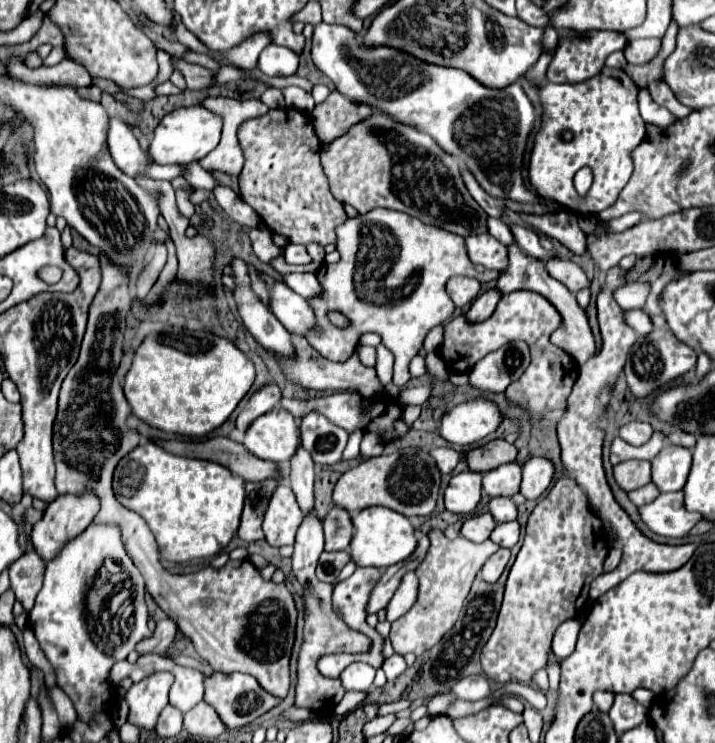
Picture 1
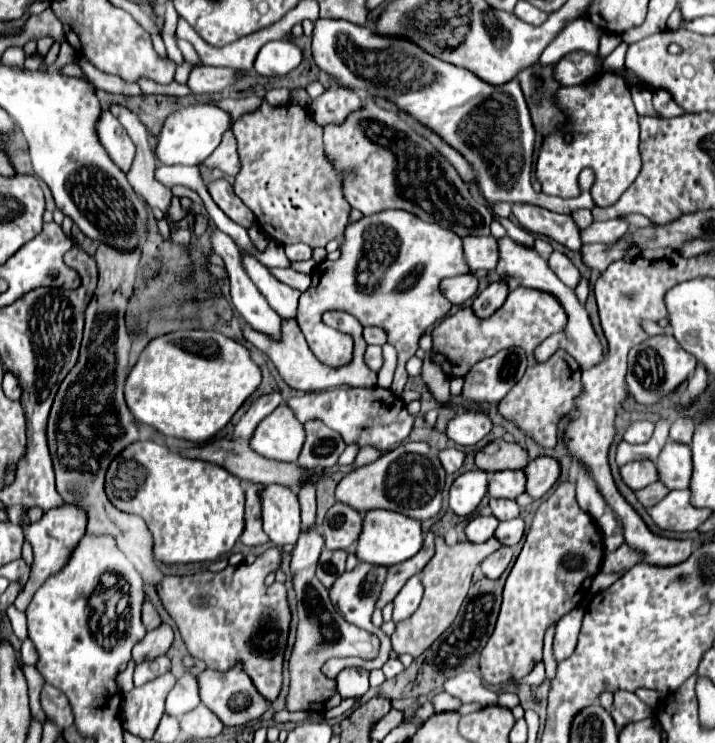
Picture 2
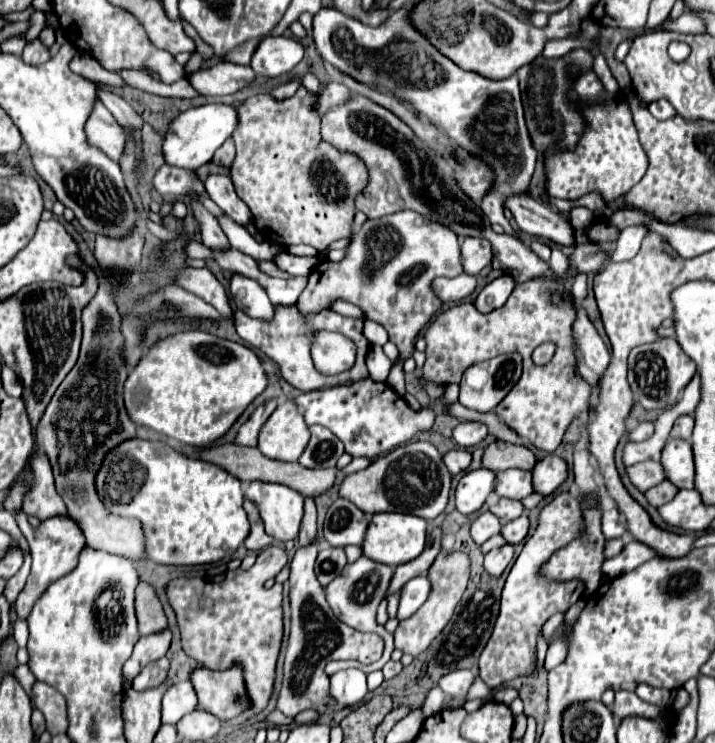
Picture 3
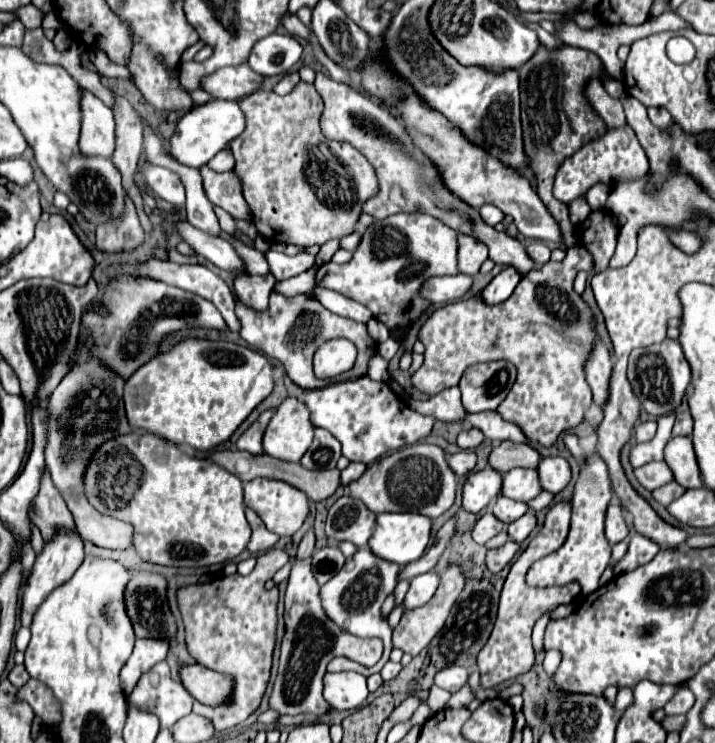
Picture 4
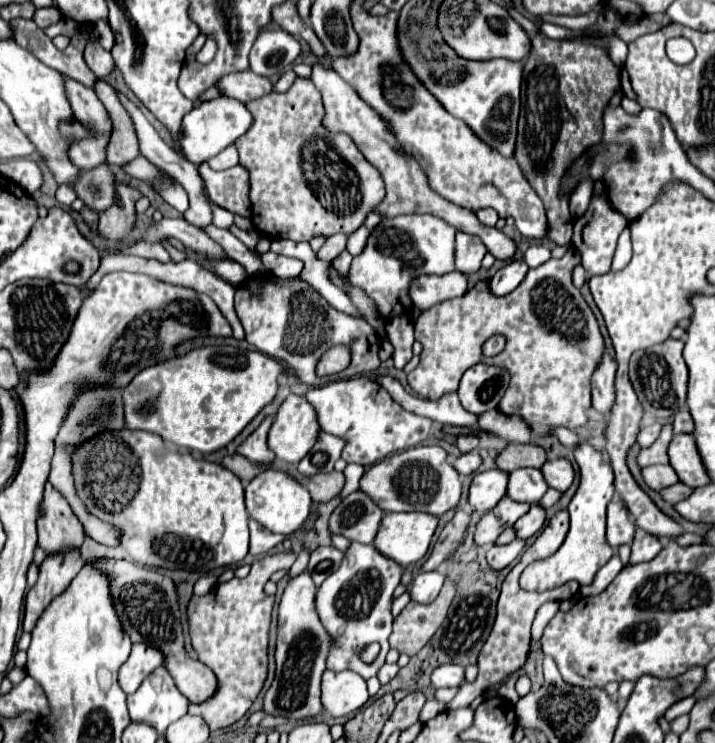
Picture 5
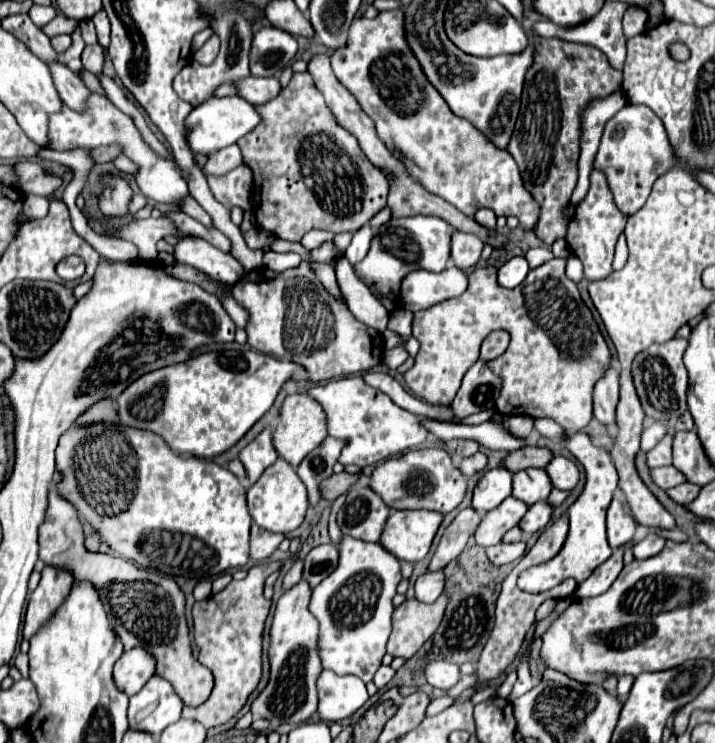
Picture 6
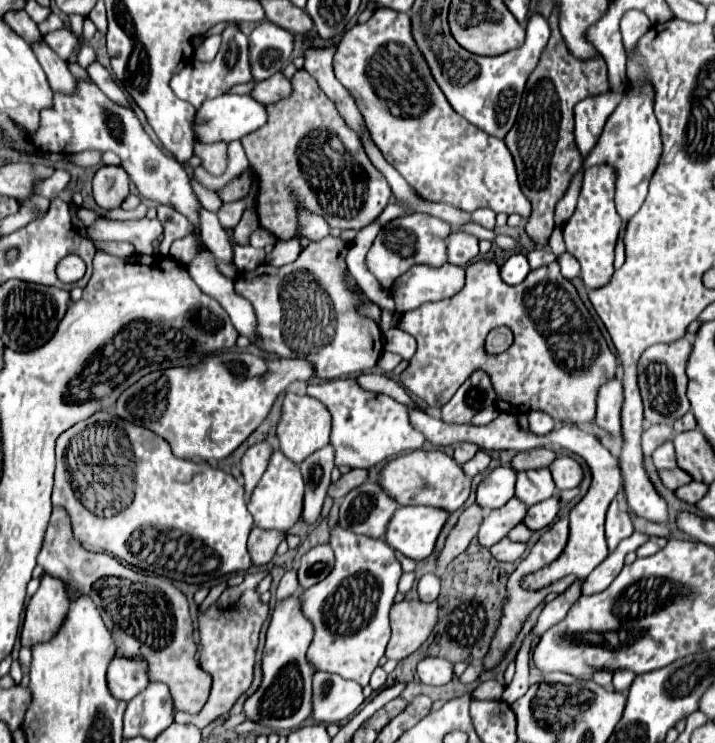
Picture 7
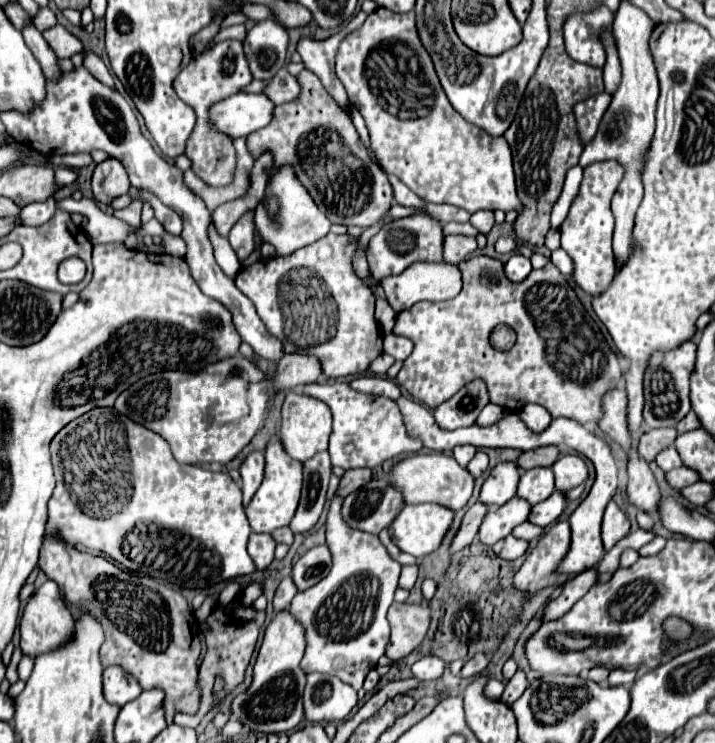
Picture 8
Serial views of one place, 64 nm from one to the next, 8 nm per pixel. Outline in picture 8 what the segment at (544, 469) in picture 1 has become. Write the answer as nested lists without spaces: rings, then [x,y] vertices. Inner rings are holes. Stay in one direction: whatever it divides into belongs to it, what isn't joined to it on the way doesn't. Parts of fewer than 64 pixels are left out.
[[[566,454],[566,456],[558,458],[554,462],[552,470],[556,476],[556,490],[558,492],[568,492],[568,490],[576,488],[578,484],[584,484],[588,478],[588,466],[576,454]]]

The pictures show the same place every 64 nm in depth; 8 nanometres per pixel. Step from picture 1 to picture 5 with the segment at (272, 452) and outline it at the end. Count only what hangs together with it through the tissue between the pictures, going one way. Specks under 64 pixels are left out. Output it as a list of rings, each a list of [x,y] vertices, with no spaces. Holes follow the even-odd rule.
[[[290,394],[278,408],[268,446],[272,446],[278,460],[296,466],[316,444],[320,430],[314,406],[304,396]]]

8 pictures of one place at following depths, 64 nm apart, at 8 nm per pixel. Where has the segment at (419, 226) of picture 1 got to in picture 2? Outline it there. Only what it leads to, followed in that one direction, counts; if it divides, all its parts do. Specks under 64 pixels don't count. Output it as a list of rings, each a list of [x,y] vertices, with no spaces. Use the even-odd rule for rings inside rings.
[[[392,210],[380,216],[364,216],[350,224],[340,246],[342,256],[336,262],[320,262],[312,270],[312,284],[300,296],[298,324],[316,358],[340,368],[352,362],[352,338],[348,334],[328,330],[322,324],[326,310],[344,310],[360,320],[362,326],[380,326],[388,334],[388,342],[398,350],[398,366],[390,390],[402,396],[406,384],[406,362],[416,354],[420,336],[448,314],[452,304],[440,294],[440,280],[466,274],[468,266],[462,254],[462,238],[448,228],[428,224],[412,212]],[[374,280],[378,282],[374,290]]]

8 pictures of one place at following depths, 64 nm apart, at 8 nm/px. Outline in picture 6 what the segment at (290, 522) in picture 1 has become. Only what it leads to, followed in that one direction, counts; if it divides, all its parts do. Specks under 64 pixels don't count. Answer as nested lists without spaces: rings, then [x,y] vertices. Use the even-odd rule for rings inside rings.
[[[278,458],[272,466],[268,466],[264,470],[260,480],[248,488],[248,510],[250,510],[252,520],[260,528],[270,530],[270,532],[288,534],[302,524],[304,514],[308,510],[306,488],[304,488],[304,482],[300,480],[300,476],[296,474],[296,470],[286,460]]]

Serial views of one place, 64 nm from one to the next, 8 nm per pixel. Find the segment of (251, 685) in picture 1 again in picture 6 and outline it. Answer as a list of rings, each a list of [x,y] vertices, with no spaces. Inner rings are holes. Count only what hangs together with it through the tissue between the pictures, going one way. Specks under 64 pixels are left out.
[[[54,488],[50,492],[50,506],[46,512],[46,520],[40,526],[38,542],[40,560],[44,564],[66,570],[74,576],[74,582],[86,580],[96,588],[102,606],[108,612],[110,624],[124,644],[124,650],[128,652],[138,646],[150,652],[156,660],[156,676],[162,676],[172,684],[184,706],[198,708],[208,700],[214,686],[212,672],[196,662],[192,656],[190,630],[186,622],[186,600],[172,576],[166,576],[162,572],[148,572],[146,568],[138,568],[136,564],[112,554],[94,554],[86,550],[84,530],[80,518],[76,516],[76,510],[66,504],[66,500],[60,500]]]

